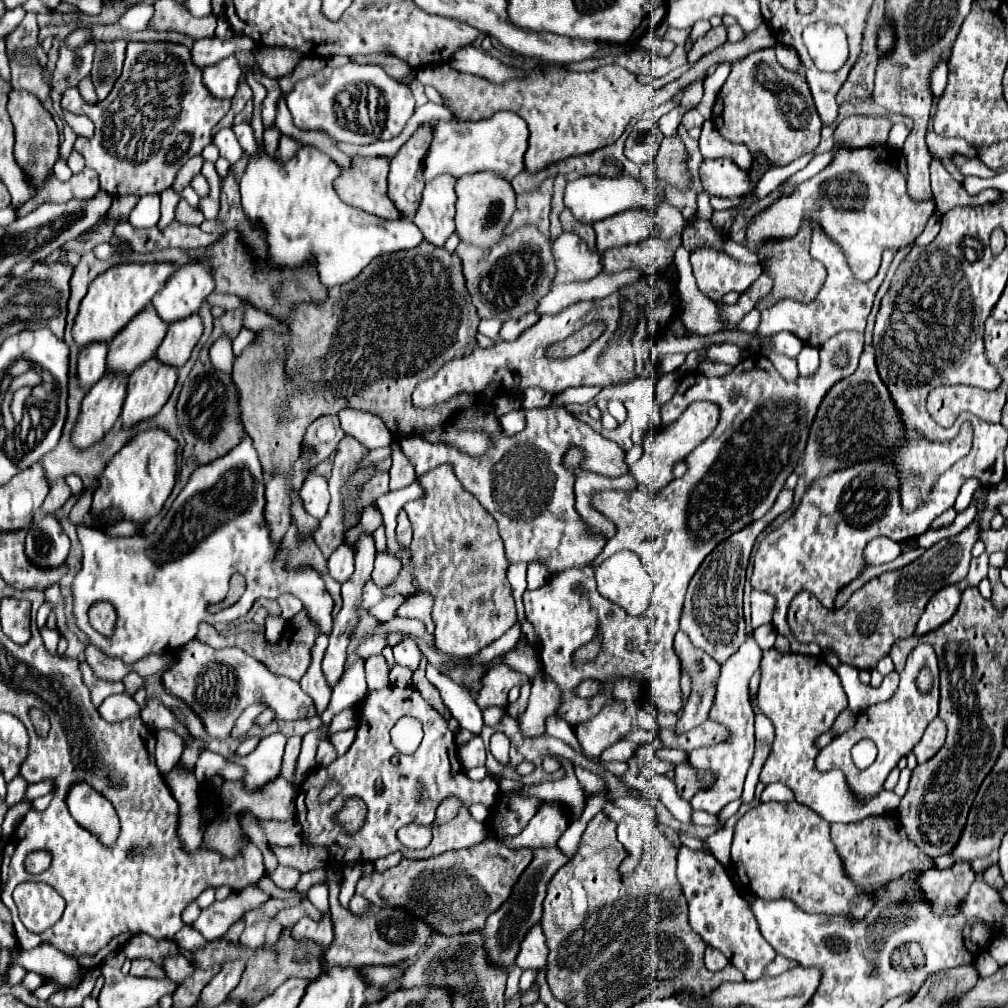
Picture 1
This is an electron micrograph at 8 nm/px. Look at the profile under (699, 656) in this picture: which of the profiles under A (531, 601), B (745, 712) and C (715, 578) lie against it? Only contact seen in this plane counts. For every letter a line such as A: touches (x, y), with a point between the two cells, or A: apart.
A: touches (675, 651)
B: touches (720, 672)
C: touches (699, 647)

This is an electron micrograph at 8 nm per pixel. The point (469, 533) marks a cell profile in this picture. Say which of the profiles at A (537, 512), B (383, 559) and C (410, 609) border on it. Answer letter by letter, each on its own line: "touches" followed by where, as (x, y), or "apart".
A: touches (477, 500)
B: touches (394, 580)
C: touches (430, 608)

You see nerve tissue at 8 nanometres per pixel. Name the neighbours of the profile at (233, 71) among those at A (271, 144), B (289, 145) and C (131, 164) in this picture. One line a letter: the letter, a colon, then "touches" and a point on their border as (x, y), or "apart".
A: apart
B: apart
C: touches (209, 91)

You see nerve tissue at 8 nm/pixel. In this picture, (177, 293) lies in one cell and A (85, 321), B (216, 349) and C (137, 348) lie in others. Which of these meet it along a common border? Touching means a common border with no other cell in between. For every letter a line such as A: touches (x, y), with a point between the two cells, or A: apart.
A: touches (161, 287)
B: apart
C: touches (157, 315)

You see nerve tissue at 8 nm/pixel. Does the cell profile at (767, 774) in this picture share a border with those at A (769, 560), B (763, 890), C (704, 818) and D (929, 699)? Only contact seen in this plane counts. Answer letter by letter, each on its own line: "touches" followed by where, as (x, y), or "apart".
A: touches (811, 655)
B: touches (813, 810)
C: apart
D: touches (845, 780)

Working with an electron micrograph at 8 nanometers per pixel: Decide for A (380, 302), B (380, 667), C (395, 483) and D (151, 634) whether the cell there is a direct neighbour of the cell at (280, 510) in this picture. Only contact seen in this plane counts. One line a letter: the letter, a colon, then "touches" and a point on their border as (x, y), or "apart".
A: touches (281, 474)
B: apart
C: apart
D: touches (265, 519)

